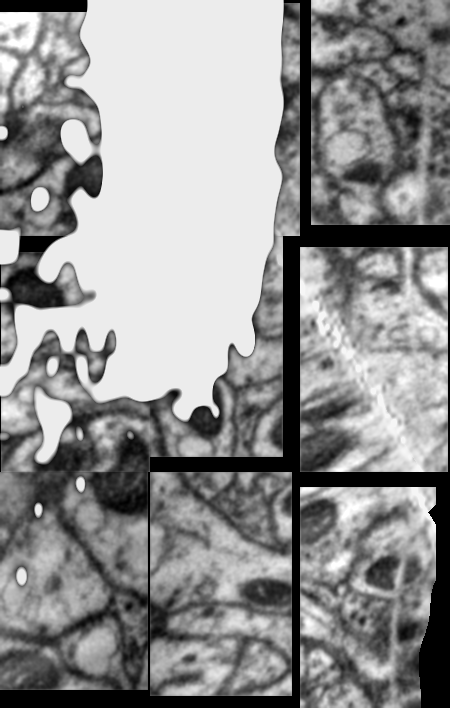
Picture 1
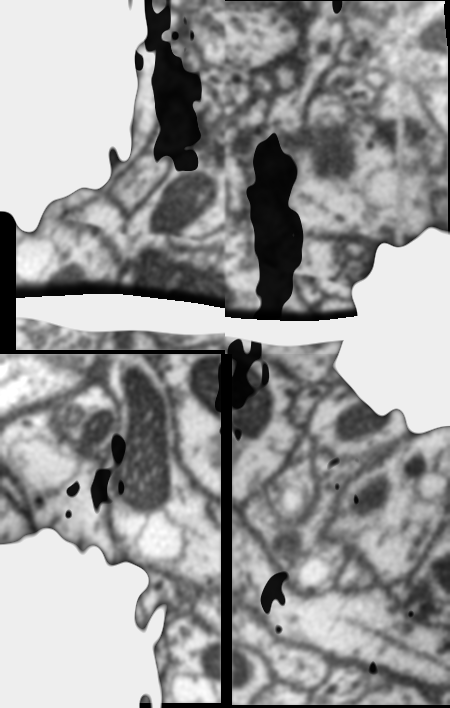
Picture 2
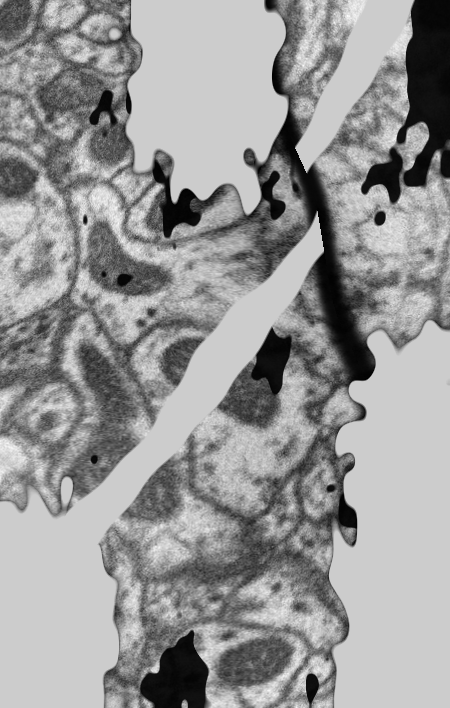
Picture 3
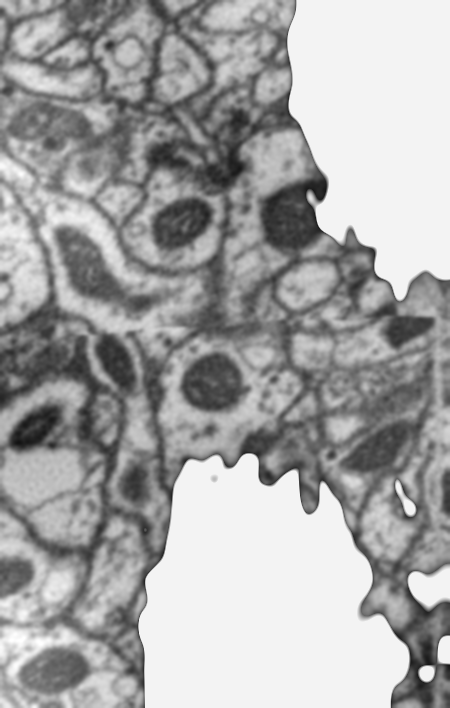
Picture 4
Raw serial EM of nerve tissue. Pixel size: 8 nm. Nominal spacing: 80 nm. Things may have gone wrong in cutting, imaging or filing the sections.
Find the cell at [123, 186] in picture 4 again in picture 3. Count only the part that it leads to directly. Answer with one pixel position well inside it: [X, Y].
[131, 183]

